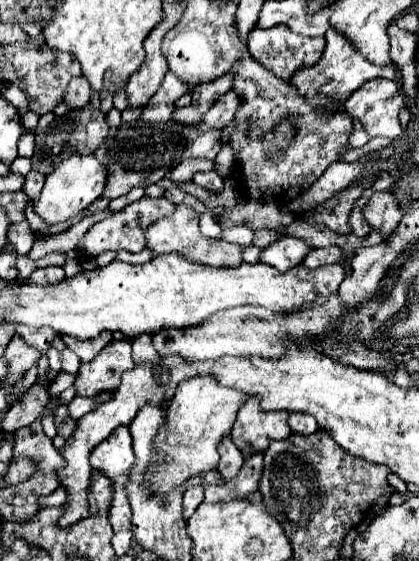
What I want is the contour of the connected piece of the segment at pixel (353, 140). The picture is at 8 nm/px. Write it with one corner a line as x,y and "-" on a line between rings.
353,118
354,131
349,139
349,147
355,149
365,145
371,138
365,132
362,124
356,118

